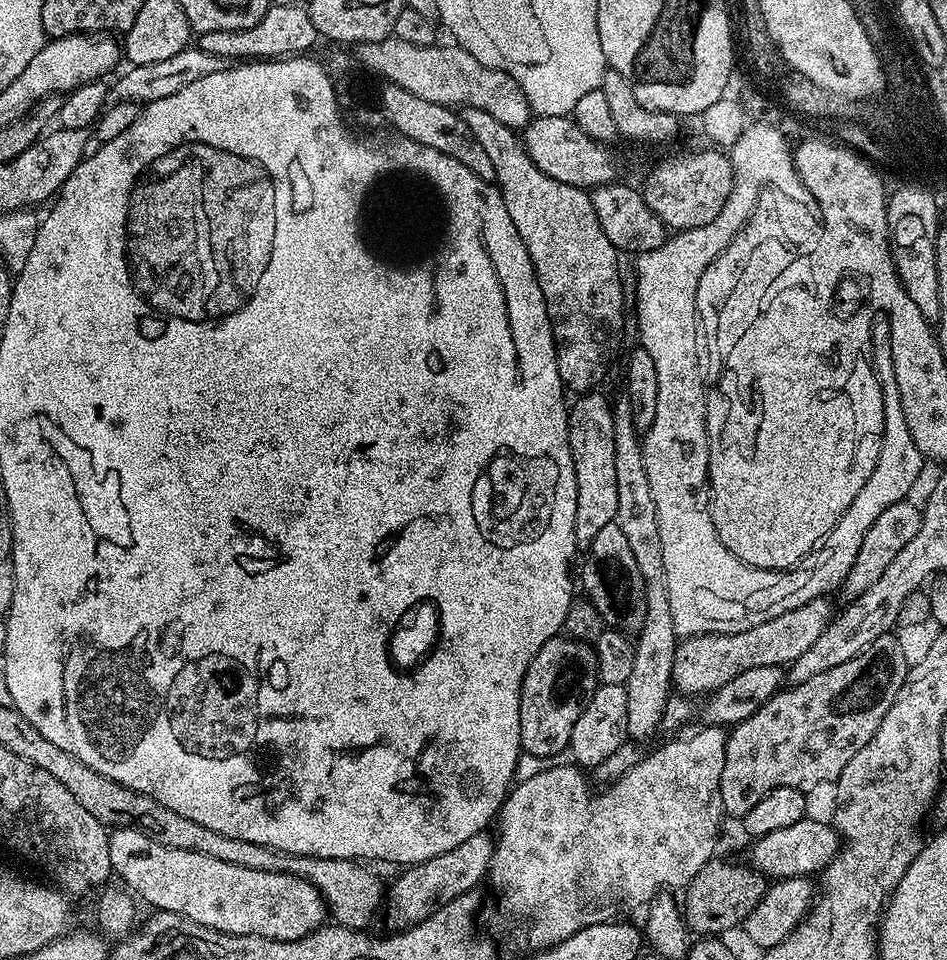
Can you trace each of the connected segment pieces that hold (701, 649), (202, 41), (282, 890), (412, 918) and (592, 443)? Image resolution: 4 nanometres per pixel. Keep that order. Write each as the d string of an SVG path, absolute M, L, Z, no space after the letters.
M816 596L810 602L794 610L786 610L786 614L778 614L778 618L770 618L750 630L704 632L701 636L683 637L677 643L672 666L675 691L688 698L696 698L699 692L715 692L723 684L730 682L730 678L738 678L738 674L754 670L754 666L788 666L814 645L834 619L834 609L828 602L825 597Z
M273 3L266 14L254 26L246 30L210 30L199 33L198 47L214 58L226 58L230 62L255 62L275 60L307 53L318 43L314 22L310 22L307 7L296 4Z
M133 828L111 829L108 841L110 866L115 879L124 880L123 887L133 897L144 899L149 909L173 912L215 932L250 934L271 940L301 940L325 923L326 905L320 891L289 872L250 870L250 866L234 866L234 862L222 862L218 858L209 858L207 854L194 854L194 850L174 850L174 846L162 846L154 842L154 838L146 838L146 834Z
M487 831L479 832L474 834L474 838L466 838L466 842L462 842L462 846L454 846L454 850L446 850L446 854L438 854L438 858L430 858L421 864L405 867L401 871L404 873L393 882L392 888L390 884L390 891L386 896L386 912L388 908L388 920L393 924L393 929L403 930L413 924L420 924L431 912L435 912L446 902L473 891L477 887L476 883L480 879L482 881L485 879L488 867L492 864L494 840L491 835L488 835Z
M593 390L575 397L568 410L568 441L574 458L574 478L578 486L578 510L574 510L574 534L576 547L587 550L594 542L594 534L599 534L607 524L613 523L618 510L618 489L616 487L614 467L614 408L600 390Z

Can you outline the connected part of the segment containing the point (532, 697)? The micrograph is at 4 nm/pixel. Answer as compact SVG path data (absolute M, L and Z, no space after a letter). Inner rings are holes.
M567 634L552 636L534 654L534 662L524 675L520 691L520 747L532 755L552 756L558 754L570 742L570 734L574 730L574 722L578 722L578 714L582 714L585 704L592 697L592 692L598 686L596 674L596 649L591 643L583 640L573 640Z

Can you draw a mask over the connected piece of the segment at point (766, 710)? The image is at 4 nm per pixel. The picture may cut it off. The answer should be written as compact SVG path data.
M887 634L875 638L848 662L815 674L808 682L785 687L771 696L757 712L750 714L750 718L727 733L726 766L720 783L725 817L744 817L775 788L790 786L808 794L811 788L819 784L831 785L840 777L842 770L846 770L846 762L850 762L850 758L854 758L854 754L858 754L858 750L878 734L878 726L882 726L886 710L894 706L894 698L898 698L898 690L902 690L902 682L908 676L910 660L904 657L904 648L894 637Z

